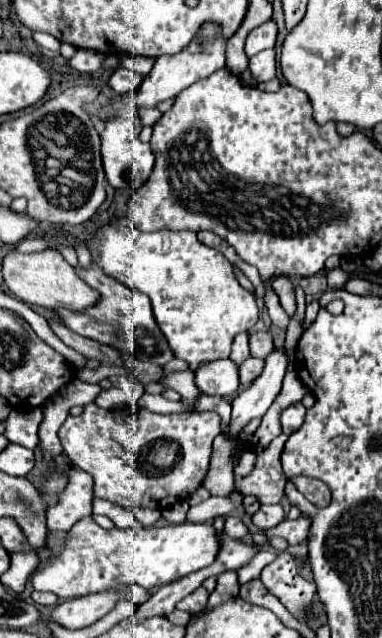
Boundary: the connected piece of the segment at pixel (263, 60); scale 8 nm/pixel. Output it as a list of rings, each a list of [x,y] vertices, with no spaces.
[[[265,49],[249,59],[249,69],[257,81],[271,81],[277,75],[277,61],[275,61],[275,49]]]

